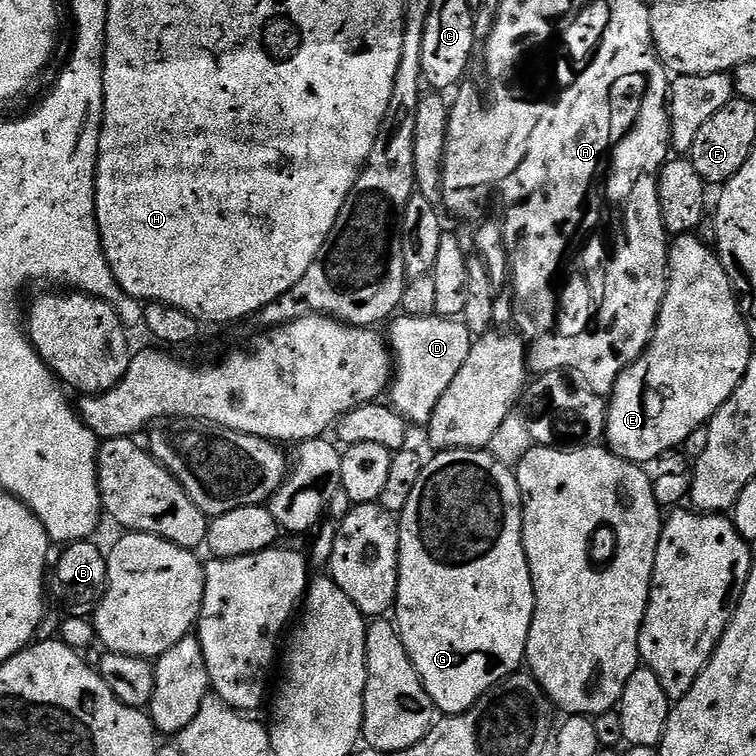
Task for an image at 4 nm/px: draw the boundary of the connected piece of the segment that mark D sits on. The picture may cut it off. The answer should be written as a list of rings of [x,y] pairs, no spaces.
[[[400,314],[391,324],[392,329],[386,332],[394,361],[394,375],[390,381],[391,407],[401,412],[409,425],[426,426],[434,414],[434,406],[438,406],[438,398],[446,394],[458,370],[462,370],[462,362],[466,362],[470,354],[474,337],[460,318]]]

